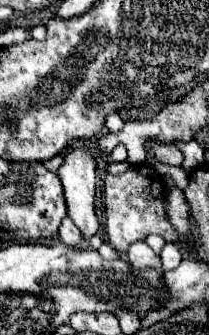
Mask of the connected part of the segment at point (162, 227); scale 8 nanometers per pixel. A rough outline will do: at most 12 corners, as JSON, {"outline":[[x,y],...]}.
{"outline":[[153,166],[105,178],[105,232],[115,250],[165,238],[163,270],[179,266],[179,236]]}

